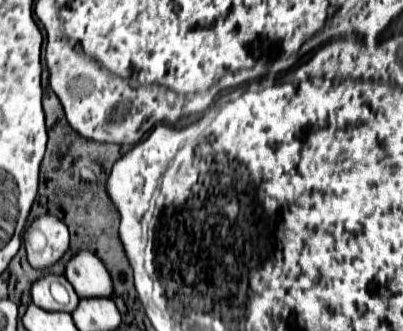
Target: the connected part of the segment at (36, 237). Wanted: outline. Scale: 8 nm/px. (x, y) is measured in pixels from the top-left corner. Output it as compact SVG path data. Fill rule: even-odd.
M38 216L24 232L24 248L32 268L58 262L68 250L68 228L56 216Z

